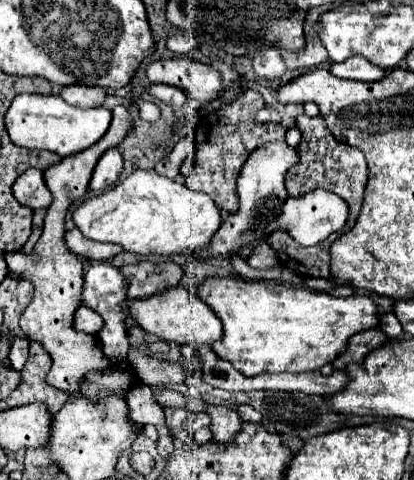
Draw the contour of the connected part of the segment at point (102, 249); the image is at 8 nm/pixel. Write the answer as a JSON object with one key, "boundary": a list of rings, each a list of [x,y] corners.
{"boundary":[[[79,229],[65,233],[65,245],[87,261],[111,261],[123,253],[123,249],[117,243],[101,243],[85,239]]]}

